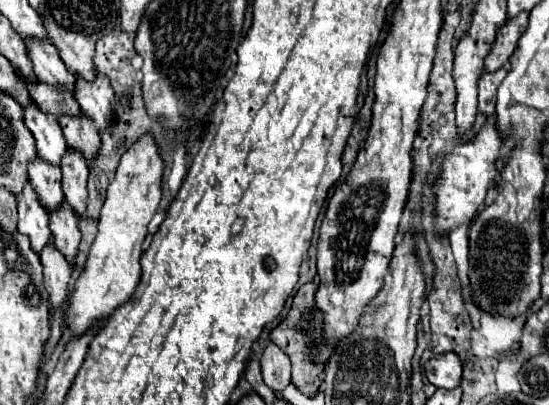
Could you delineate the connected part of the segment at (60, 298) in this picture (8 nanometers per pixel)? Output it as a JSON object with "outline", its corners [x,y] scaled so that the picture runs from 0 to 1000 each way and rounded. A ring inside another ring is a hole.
{"outline":[[[89,598],[89,607],[82,607],[82,617],[75,617],[71,637],[78,652],[82,711],[89,721],[89,751],[97,760],[111,760],[126,731],[122,701],[126,701],[126,681],[129,681],[129,652],[97,607],[97,598]]]}

